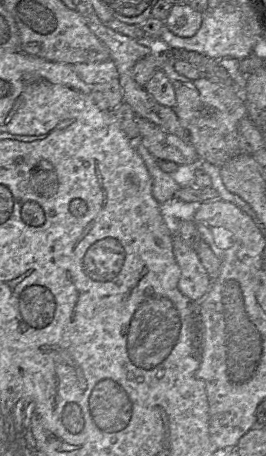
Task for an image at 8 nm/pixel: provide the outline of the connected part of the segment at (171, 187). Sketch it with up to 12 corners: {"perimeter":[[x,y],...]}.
{"perimeter":[[140,141],[136,151],[152,178],[152,194],[159,204],[180,189],[173,177],[162,171],[158,160]]}

